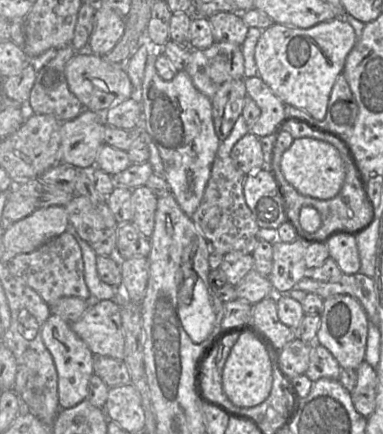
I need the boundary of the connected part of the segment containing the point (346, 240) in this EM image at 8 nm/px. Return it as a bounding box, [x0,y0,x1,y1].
[325,232,360,274]

